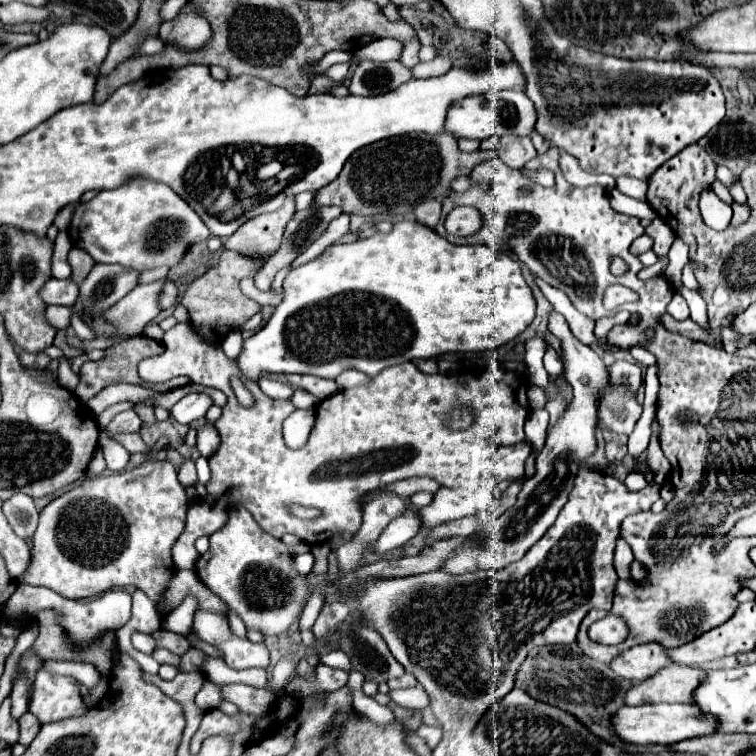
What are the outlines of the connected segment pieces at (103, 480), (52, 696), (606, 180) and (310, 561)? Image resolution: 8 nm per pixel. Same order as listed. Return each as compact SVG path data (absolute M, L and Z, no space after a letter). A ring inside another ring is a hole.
M146 461L126 473L86 475L78 487L66 491L40 511L40 523L32 537L32 559L18 581L48 587L68 599L86 599L112 587L134 585L160 607L168 583L176 573L170 549L184 529L188 505L186 489L168 461Z
M40 667L36 671L28 711L36 715L40 723L52 723L68 717L82 717L88 709L82 701L76 679L68 675L54 675Z
M562 153L560 155L560 169L564 173L564 179L568 179L572 185L576 187L588 187L588 185L604 185L604 189L614 189L616 187L616 179L612 179L610 175L592 175L592 173L586 173L578 161L568 155L568 153Z
M304 553L304 555L296 557L296 569L302 575L308 575L312 571L312 565L314 565L314 555L312 553Z

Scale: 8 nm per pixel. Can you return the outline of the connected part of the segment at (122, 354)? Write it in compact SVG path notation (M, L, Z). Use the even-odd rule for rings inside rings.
M128 337L124 341L120 341L116 347L110 347L106 349L106 355L100 359L100 361L88 361L80 367L80 383L78 387L74 389L74 395L80 399L80 401L88 401L92 399L94 395L98 395L98 391L102 391L104 387L112 385L112 383L136 383L136 385L144 385L144 379L140 379L138 375L138 363L146 357L152 357L152 355L160 355L164 351L162 343L154 341L154 339L148 339L148 337Z

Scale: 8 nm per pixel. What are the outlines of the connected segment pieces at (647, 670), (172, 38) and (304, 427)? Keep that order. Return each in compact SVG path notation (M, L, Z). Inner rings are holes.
M646 643L646 645L636 645L632 649L622 651L618 657L614 657L610 661L610 669L632 681L632 683L640 683L648 677L652 677L658 669L662 669L668 659L664 657L666 649L660 647L658 643Z
M186 3L176 19L165 21L159 28L164 44L172 43L185 51L197 51L206 45L212 31L208 21L198 15L192 3Z
M298 409L284 421L284 441L290 449L300 449L308 443L310 431L314 427L314 409Z

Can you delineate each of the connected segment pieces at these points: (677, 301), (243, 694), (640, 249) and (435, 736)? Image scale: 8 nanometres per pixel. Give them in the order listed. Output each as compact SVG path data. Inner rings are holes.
M674 295L674 299L670 301L670 305L668 305L668 313L676 319L676 321L684 321L684 319L688 319L690 317L690 311L688 311L688 305L686 305L686 301L684 301L684 297L682 295Z
M222 685L220 691L226 701L234 703L242 713L250 715L266 713L276 697L274 693L268 693L268 689L256 689L250 685Z
M646 234L638 237L630 246L630 252L633 255L639 256L644 252L651 250L653 245L653 240Z
M421 725L415 733L426 741L430 749L434 749L442 739L443 730L440 726Z

